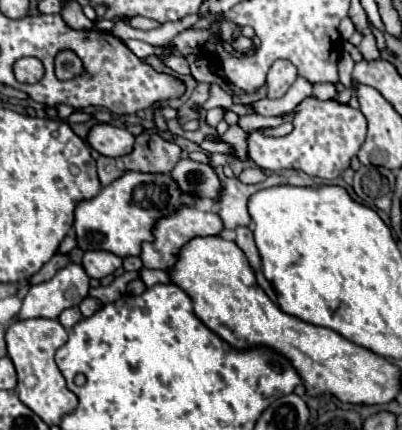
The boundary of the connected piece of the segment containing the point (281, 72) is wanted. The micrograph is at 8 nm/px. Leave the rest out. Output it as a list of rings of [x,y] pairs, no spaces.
[[[277,60],[267,76],[267,98],[281,98],[297,78],[297,68],[289,60]]]

